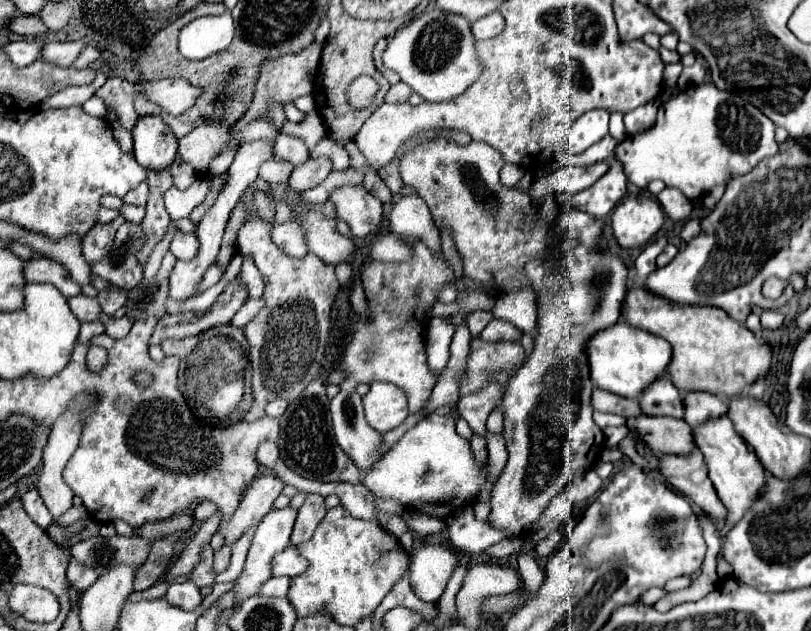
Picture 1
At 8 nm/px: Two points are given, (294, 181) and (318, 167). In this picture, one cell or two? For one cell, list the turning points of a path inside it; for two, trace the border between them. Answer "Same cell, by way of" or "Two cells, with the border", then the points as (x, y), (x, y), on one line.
Same cell, by way of (306, 170)

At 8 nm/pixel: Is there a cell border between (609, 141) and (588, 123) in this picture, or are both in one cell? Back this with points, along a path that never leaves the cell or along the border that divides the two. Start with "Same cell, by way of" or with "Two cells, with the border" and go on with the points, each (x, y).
Two cells, with the border (569, 155), (578, 156), (582, 154), (587, 148), (598, 144), (609, 133)

